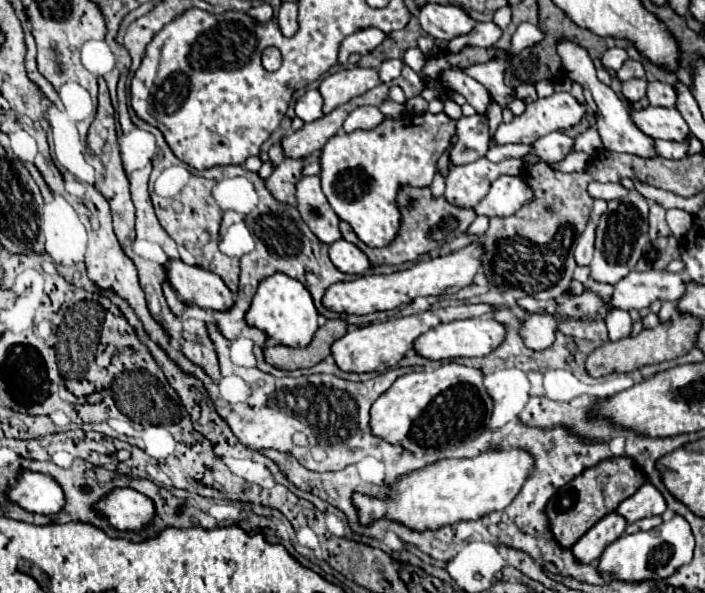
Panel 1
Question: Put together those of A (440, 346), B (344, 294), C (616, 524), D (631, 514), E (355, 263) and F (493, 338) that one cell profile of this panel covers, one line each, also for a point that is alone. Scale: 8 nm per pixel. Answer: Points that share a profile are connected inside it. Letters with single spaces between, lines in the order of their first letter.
A F
B
C
D
E

